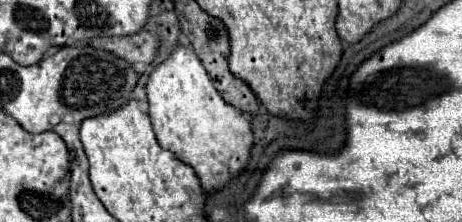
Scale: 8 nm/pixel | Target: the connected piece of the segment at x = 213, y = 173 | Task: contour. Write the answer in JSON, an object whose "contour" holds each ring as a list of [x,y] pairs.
{"contour":[[[183,45],[175,47],[169,59],[151,73],[147,97],[149,117],[159,145],[193,167],[209,195],[245,171],[253,147],[251,123],[217,93],[203,63],[191,49]]]}

